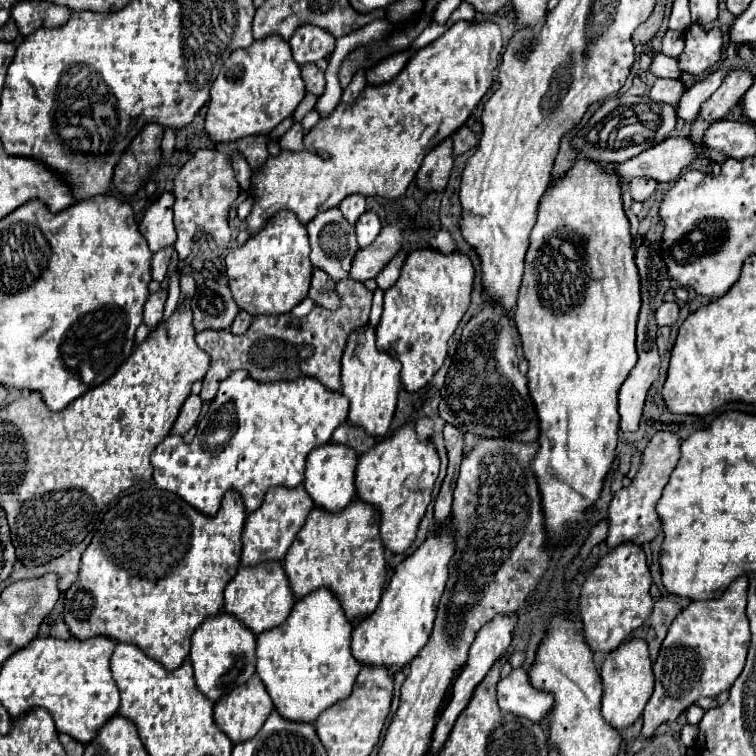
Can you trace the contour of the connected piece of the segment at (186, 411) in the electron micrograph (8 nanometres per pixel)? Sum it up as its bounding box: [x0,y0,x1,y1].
[172,396,202,436]

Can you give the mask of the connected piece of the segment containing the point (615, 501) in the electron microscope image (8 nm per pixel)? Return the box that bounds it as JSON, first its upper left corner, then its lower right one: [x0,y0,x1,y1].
[606,430,682,548]

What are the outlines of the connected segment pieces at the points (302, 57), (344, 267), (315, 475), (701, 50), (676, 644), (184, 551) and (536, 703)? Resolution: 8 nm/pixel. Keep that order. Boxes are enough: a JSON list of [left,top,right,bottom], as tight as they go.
[[290,24,336,66],[306,208,358,280],[304,442,358,512],[678,24,724,76],[626,576,750,752],[64,488,246,670],[498,668,552,722]]

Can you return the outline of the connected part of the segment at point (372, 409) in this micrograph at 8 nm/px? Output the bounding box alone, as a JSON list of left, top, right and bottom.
[342,324,400,436]

